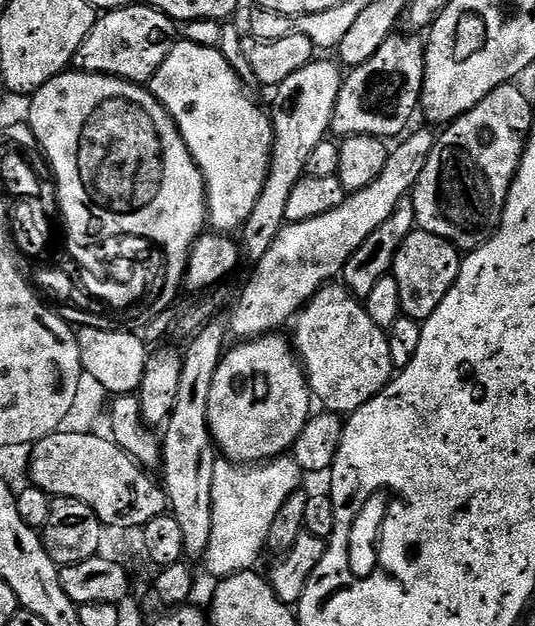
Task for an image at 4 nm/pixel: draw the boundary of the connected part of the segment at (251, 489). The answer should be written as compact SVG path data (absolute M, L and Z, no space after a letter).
M282 456L266 460L260 464L234 464L228 460L214 461L211 472L211 544L203 565L213 580L230 578L233 574L244 574L252 571L253 566L267 550L267 532L271 532L271 520L279 513L279 508L294 494L302 489L303 471L291 456Z

